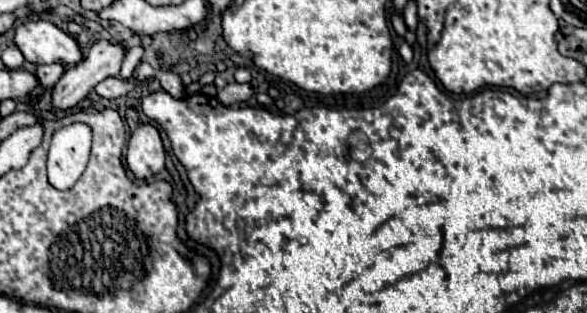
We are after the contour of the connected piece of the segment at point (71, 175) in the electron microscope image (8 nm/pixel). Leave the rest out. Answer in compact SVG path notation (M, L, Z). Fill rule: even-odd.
M82 122L54 132L48 152L48 180L58 190L68 190L82 176L90 156L92 132L82 132Z

